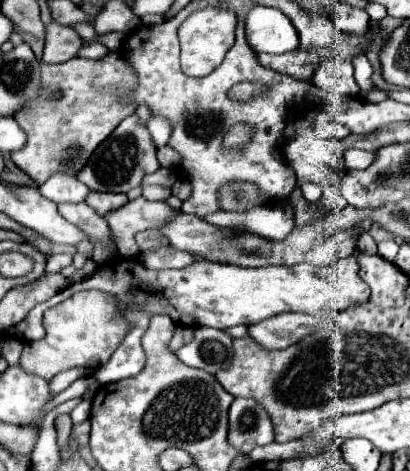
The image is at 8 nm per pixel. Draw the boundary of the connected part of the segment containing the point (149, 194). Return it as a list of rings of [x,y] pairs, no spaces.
[[[148,185],[148,187],[144,187],[142,195],[148,201],[160,201],[160,199],[168,199],[170,197],[170,189],[164,189],[164,187],[158,187],[158,185]]]

